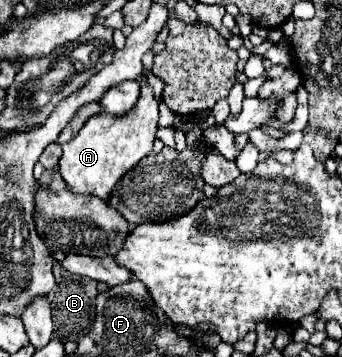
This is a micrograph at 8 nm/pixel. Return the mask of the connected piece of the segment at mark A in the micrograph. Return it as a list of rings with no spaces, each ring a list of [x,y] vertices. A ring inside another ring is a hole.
[[[141,76],[139,84],[141,84],[139,100],[127,114],[123,116],[113,116],[107,112],[95,114],[85,122],[85,126],[71,140],[71,144],[63,146],[59,172],[71,192],[91,194],[101,200],[107,200],[119,176],[131,170],[141,158],[145,158],[153,150],[153,140],[159,120],[159,98],[153,96],[153,90],[147,84],[145,76]]]

